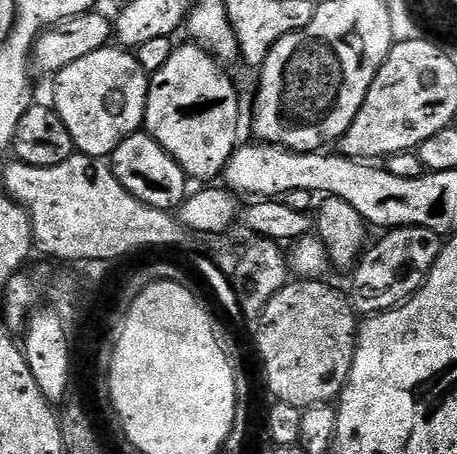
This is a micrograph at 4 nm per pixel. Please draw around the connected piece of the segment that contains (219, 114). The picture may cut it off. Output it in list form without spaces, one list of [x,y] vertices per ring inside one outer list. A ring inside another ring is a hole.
[[[186,41],[183,47],[182,44],[175,46],[172,57],[168,57],[168,65],[164,65],[164,69],[160,69],[155,75],[149,76],[150,92],[146,102],[145,130],[177,161],[180,169],[184,169],[187,180],[190,181],[194,181],[194,179],[212,179],[208,181],[214,181],[217,175],[219,178],[225,172],[227,161],[234,156],[234,152],[240,143],[240,140],[238,140],[238,91],[234,88],[233,81],[226,76],[225,70],[227,71],[227,68],[219,60],[215,59],[210,52],[205,51],[203,47],[199,47],[193,41]]]

